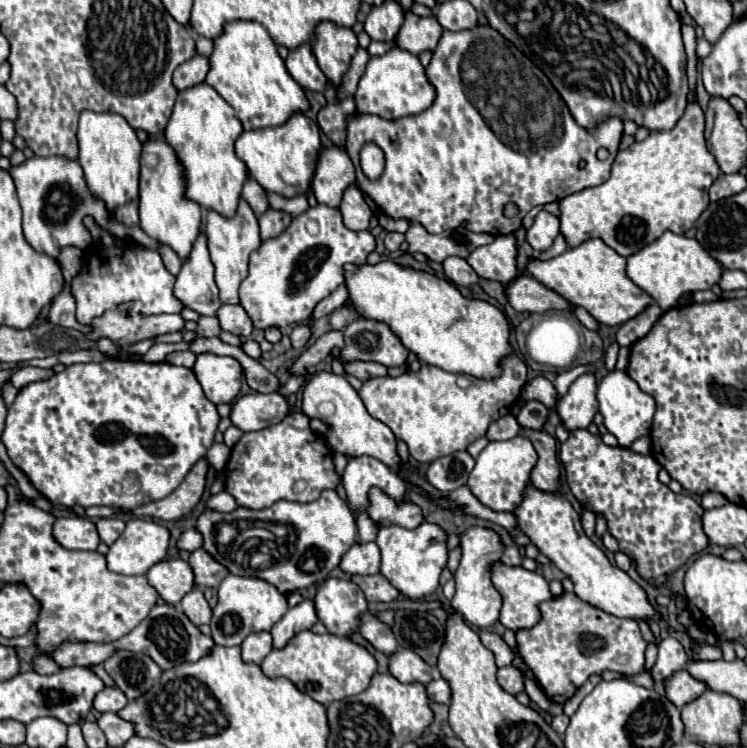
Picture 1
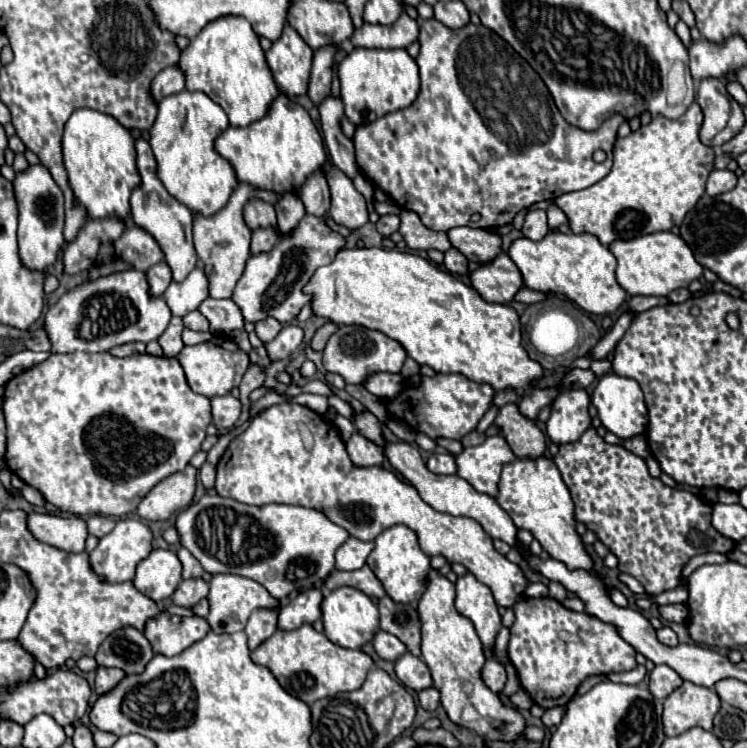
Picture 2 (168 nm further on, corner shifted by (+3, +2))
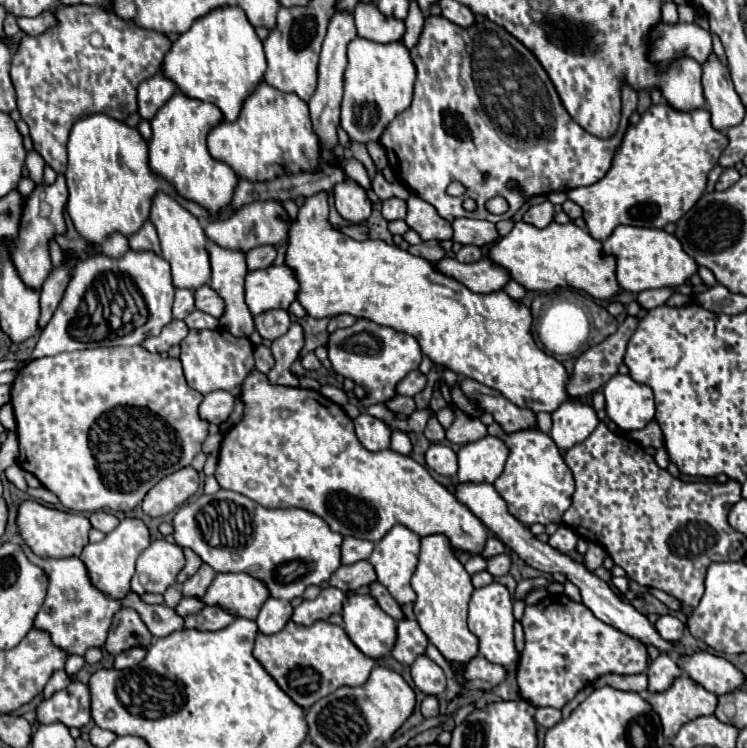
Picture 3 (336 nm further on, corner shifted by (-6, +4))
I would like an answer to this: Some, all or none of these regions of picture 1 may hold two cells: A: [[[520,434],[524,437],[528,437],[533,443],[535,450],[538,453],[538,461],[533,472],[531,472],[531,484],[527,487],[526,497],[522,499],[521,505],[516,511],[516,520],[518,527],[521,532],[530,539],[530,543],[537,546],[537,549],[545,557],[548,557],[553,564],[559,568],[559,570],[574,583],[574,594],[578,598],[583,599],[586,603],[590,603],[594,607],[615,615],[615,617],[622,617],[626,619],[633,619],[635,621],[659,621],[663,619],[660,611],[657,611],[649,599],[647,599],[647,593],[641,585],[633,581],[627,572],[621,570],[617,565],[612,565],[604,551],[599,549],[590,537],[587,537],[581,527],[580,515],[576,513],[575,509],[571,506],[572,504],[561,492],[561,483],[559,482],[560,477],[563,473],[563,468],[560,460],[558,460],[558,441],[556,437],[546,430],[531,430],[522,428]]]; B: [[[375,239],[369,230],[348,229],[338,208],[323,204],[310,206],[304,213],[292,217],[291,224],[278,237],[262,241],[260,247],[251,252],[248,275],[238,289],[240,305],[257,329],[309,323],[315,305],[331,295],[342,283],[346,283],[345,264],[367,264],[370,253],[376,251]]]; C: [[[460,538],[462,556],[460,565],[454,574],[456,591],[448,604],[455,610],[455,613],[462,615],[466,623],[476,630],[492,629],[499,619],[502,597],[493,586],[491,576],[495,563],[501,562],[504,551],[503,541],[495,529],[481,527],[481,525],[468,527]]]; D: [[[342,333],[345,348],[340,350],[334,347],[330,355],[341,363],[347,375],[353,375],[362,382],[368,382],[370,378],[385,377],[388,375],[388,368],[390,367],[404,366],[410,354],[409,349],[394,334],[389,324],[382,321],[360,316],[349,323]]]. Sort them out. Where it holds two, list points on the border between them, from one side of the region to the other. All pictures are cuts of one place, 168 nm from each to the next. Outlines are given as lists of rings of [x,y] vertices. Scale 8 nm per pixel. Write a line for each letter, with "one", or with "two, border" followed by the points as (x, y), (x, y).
A: two, border (531, 484), (545, 492), (560, 492)
B: one
C: one
D: two, border (341, 350), (340, 355), (346, 361), (375, 361), (388, 367)

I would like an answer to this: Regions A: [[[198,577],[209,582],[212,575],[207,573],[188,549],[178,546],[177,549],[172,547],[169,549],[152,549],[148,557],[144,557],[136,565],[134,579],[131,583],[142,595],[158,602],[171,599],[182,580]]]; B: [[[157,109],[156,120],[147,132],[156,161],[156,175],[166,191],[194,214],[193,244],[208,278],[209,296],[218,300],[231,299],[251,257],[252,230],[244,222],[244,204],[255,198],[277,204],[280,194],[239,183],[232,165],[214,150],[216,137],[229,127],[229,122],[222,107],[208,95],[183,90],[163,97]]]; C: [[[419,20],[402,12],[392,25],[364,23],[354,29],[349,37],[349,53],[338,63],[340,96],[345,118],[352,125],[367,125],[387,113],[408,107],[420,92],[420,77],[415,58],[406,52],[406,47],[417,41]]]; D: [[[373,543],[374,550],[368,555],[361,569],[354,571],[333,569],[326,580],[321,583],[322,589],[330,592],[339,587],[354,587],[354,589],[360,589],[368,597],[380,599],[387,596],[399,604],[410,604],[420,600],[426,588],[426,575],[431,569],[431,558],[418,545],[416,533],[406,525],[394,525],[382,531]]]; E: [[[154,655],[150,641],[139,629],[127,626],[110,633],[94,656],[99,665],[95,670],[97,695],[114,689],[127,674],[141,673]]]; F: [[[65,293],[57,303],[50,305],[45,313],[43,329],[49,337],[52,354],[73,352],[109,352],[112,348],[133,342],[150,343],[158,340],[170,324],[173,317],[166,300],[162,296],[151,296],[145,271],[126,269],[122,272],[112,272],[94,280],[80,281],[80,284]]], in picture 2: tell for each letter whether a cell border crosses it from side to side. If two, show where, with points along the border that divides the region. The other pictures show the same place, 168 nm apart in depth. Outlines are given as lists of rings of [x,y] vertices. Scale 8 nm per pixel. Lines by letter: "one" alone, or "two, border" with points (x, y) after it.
A: two, border (176, 549), (176, 555), (181, 564), (180, 575), (183, 579)
B: two, border (239, 183), (225, 204), (216, 212), (209, 216), (203, 216), (199, 213), (194, 215)
C: two, border (350, 47), (386, 49), (398, 47), (405, 49)
D: two, border (365, 563), (378, 579), (386, 595)
E: two, border (99, 666), (119, 667), (126, 674)
F: one

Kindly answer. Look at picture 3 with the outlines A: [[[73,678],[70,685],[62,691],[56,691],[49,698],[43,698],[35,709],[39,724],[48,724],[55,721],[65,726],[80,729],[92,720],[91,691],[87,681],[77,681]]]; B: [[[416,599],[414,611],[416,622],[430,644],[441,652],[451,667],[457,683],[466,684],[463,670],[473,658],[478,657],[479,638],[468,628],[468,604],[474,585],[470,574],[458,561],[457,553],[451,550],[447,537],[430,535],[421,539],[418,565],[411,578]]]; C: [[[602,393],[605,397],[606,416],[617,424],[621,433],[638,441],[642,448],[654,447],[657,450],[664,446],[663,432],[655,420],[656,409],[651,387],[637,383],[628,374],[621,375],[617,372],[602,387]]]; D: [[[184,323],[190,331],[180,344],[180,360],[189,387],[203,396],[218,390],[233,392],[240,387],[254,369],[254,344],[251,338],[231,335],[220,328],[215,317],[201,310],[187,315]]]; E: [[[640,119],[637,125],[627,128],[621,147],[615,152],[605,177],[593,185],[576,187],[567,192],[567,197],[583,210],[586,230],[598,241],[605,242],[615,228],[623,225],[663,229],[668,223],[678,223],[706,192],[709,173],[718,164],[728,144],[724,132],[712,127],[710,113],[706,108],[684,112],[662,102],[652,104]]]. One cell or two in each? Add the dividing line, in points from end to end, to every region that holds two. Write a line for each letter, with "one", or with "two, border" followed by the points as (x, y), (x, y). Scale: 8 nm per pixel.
A: one
B: one
C: two, border (654, 420), (651, 420), (643, 428), (632, 430), (628, 434)
D: two, border (219, 328), (204, 329), (190, 329)
E: one

